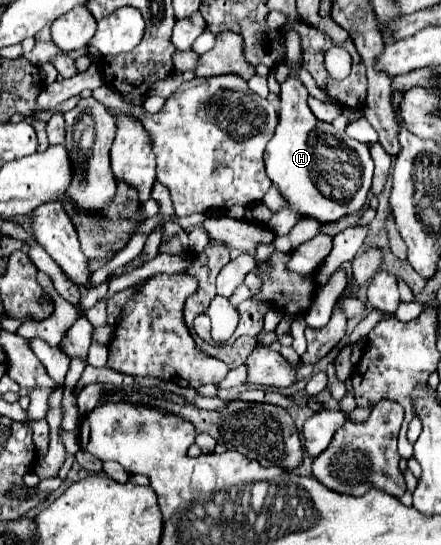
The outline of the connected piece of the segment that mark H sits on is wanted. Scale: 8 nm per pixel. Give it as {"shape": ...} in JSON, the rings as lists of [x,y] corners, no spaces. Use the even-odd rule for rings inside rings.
{"shape":[[[296,76],[288,78],[282,84],[278,112],[280,122],[264,150],[266,174],[288,203],[274,212],[268,222],[270,230],[276,236],[288,234],[302,218],[314,218],[320,224],[330,224],[344,216],[356,214],[364,206],[372,182],[374,162],[370,158],[370,150],[364,144],[348,138],[344,132],[334,134],[336,130],[330,124],[318,122],[316,116],[310,112],[306,98],[308,92]],[[318,124],[322,124],[322,128],[318,128]],[[318,190],[330,198],[318,194]]]}

